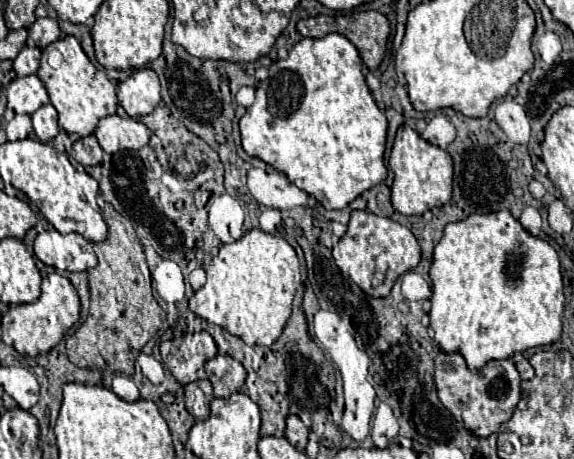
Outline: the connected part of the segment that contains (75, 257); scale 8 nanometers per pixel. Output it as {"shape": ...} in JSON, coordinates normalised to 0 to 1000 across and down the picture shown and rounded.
{"shape":[[[82,499],[61,521],[61,556],[103,590],[152,590],[169,577],[162,529],[138,508],[106,512]]]}

